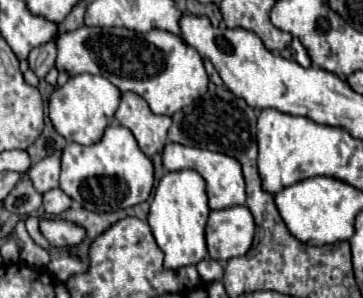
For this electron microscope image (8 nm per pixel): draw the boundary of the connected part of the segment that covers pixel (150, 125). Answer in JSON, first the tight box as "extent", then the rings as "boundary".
{"extent":[115,93,171,157],"boundary":[[[123,93],[121,105],[115,113],[115,119],[123,127],[131,129],[141,151],[147,157],[161,153],[163,147],[167,145],[167,131],[171,127],[171,117],[153,115],[143,97]]]}

